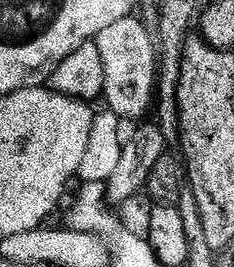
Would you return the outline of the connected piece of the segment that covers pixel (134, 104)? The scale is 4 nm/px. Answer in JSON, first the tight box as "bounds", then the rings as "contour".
{"bounds":[96,17,159,119],"contour":[[[130,17],[115,21],[96,37],[97,52],[102,61],[103,103],[118,119],[139,119],[155,103],[155,88],[158,86],[159,51],[154,36],[137,20]]]}

